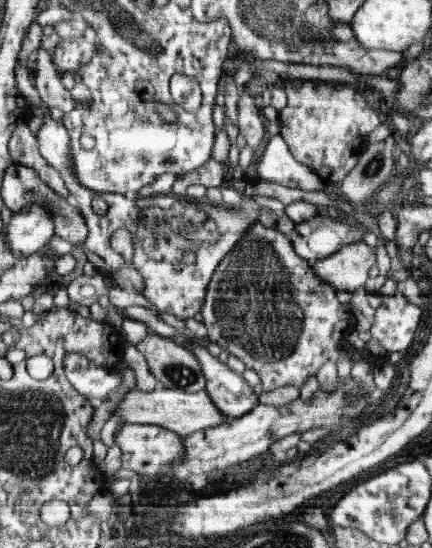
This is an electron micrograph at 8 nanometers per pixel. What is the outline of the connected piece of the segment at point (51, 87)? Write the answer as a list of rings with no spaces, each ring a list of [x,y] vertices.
[[[39,48],[37,60],[32,64],[33,82],[39,98],[49,107],[56,107],[60,111],[69,112],[76,106],[76,100],[70,90],[64,87],[61,74],[54,68],[51,53]]]

